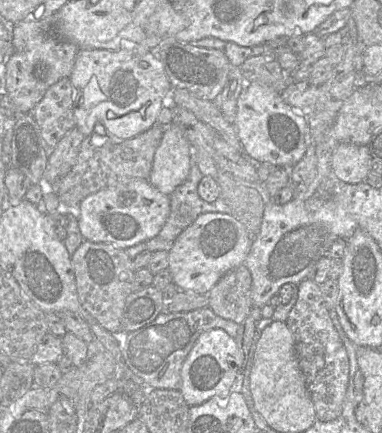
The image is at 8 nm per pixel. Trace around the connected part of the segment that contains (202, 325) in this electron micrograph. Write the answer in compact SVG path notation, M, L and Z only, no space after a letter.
M209 307L192 311L163 313L152 322L132 332L119 332L116 337L126 368L148 388L174 389L181 387L181 368L202 332L223 329L236 340L238 324L217 316Z

